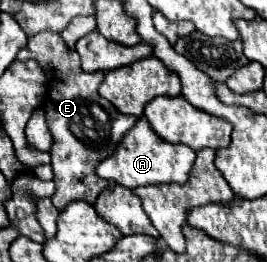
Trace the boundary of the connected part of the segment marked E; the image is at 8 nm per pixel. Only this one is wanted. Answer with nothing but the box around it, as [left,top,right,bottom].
[18,31,136,211]

